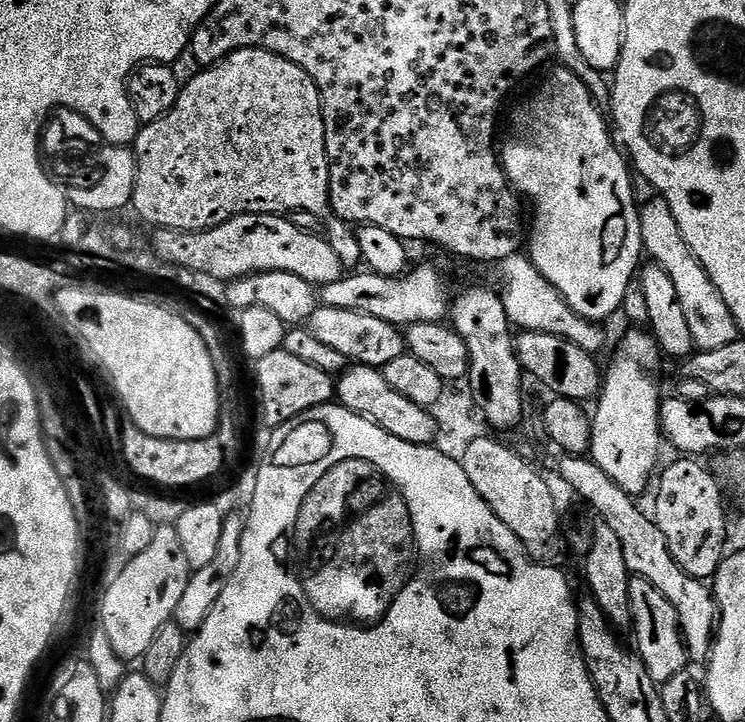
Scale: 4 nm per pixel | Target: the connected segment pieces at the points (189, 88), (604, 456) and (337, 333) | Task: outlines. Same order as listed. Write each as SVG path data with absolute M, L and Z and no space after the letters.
M240 48L236 52L221 60L219 64L205 67L188 85L181 87L178 102L163 116L141 127L140 133L134 141L136 154L136 181L134 194L130 205L131 211L136 211L145 225L158 228L169 228L175 232L204 232L208 228L218 226L235 216L249 212L259 216L274 216L289 214L296 211L309 211L319 218L329 215L330 205L330 166L326 154L326 130L320 109L320 95L318 86L294 62L282 58L278 54L268 52L265 48Z
M630 330L620 340L620 345L616 348L616 353L612 356L612 361L609 362L608 368L606 364L606 371L602 376L602 387L598 399L595 401L596 416L591 417L590 423L592 425L592 443L590 445L590 458L596 463L599 468L606 470L606 474L610 474L610 478L614 478L614 482L618 482L618 486L622 486L622 490L626 490L629 496L633 498L640 498L640 495L648 488L648 483L653 483L654 473L657 471L656 459L660 456L660 444L662 445L662 433L660 431L660 406L662 403L662 395L660 396L660 388L656 385L656 380L652 377L652 372L656 372L660 368L660 360L662 361L662 353L658 342L652 337L651 331L648 330Z
M318 306L306 327L314 334L314 338L318 338L318 342L338 350L338 354L345 356L353 365L364 364L368 368L382 370L386 362L394 362L394 358L405 355L406 352L405 333L395 324L382 322L382 318L374 318L374 314Z

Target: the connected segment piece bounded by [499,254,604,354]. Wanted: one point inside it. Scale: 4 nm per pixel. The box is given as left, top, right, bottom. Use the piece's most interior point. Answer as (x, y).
(532, 303)

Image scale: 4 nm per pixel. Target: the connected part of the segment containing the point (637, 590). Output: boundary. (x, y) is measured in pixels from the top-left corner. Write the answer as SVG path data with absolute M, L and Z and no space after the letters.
M632 576L630 582L630 602L632 603L632 628L636 632L635 651L638 653L648 677L658 686L666 683L674 674L685 671L689 667L690 657L684 646L684 637L680 631L680 619L662 594L646 582L646 578Z

